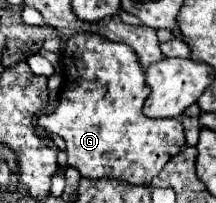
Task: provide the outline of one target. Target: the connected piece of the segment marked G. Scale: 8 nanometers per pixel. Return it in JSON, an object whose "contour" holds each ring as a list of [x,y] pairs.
{"contour":[[[80,33],[64,43],[62,65],[64,85],[58,95],[58,107],[52,115],[40,117],[38,125],[48,135],[58,135],[64,139],[66,163],[74,167],[82,177],[116,177],[132,185],[150,185],[152,177],[156,177],[184,145],[184,127],[178,119],[150,119],[142,113],[148,87],[144,81],[144,71],[132,47],[124,43],[112,43],[94,33]]]}

